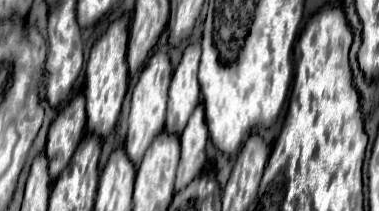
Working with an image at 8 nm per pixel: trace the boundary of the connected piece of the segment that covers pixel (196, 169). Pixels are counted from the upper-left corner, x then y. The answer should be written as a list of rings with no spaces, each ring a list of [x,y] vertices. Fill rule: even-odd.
[[[202,103],[196,105],[194,113],[190,115],[182,135],[180,135],[180,163],[176,173],[176,189],[184,189],[190,183],[190,177],[196,177],[206,165],[206,139],[208,127],[204,121],[204,107]]]

